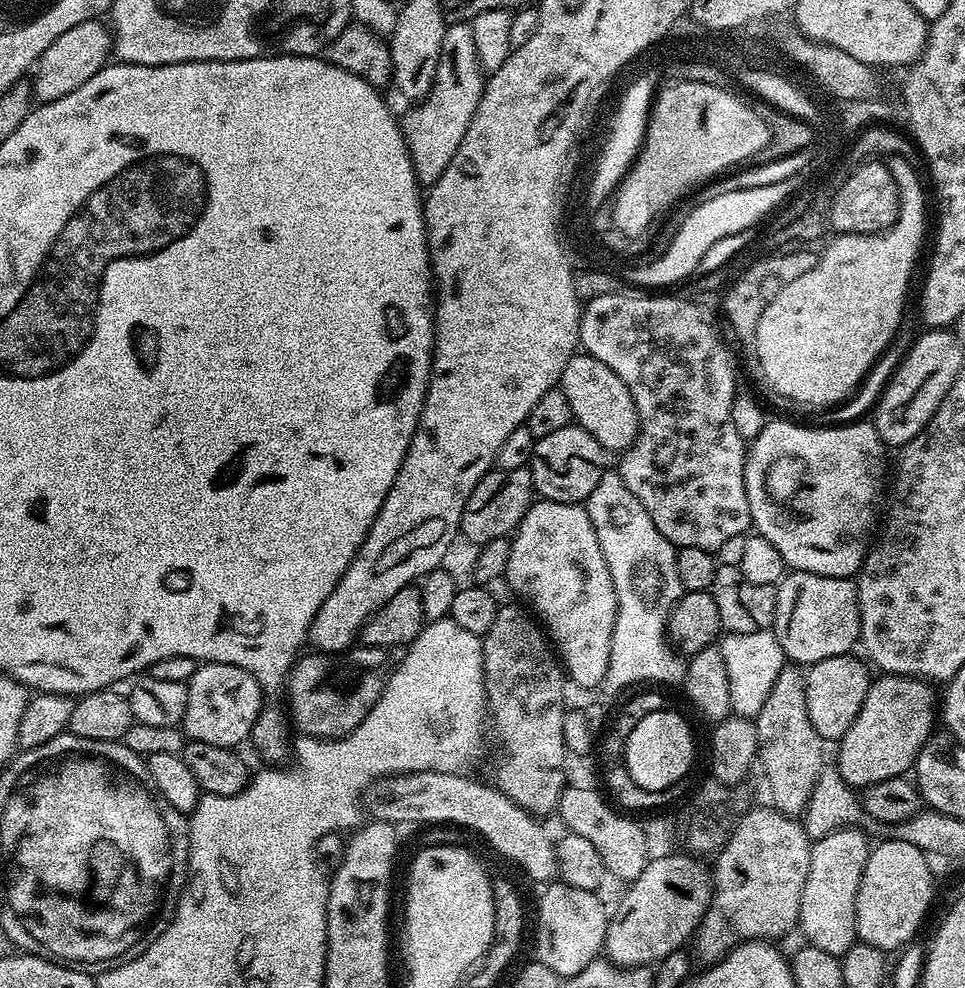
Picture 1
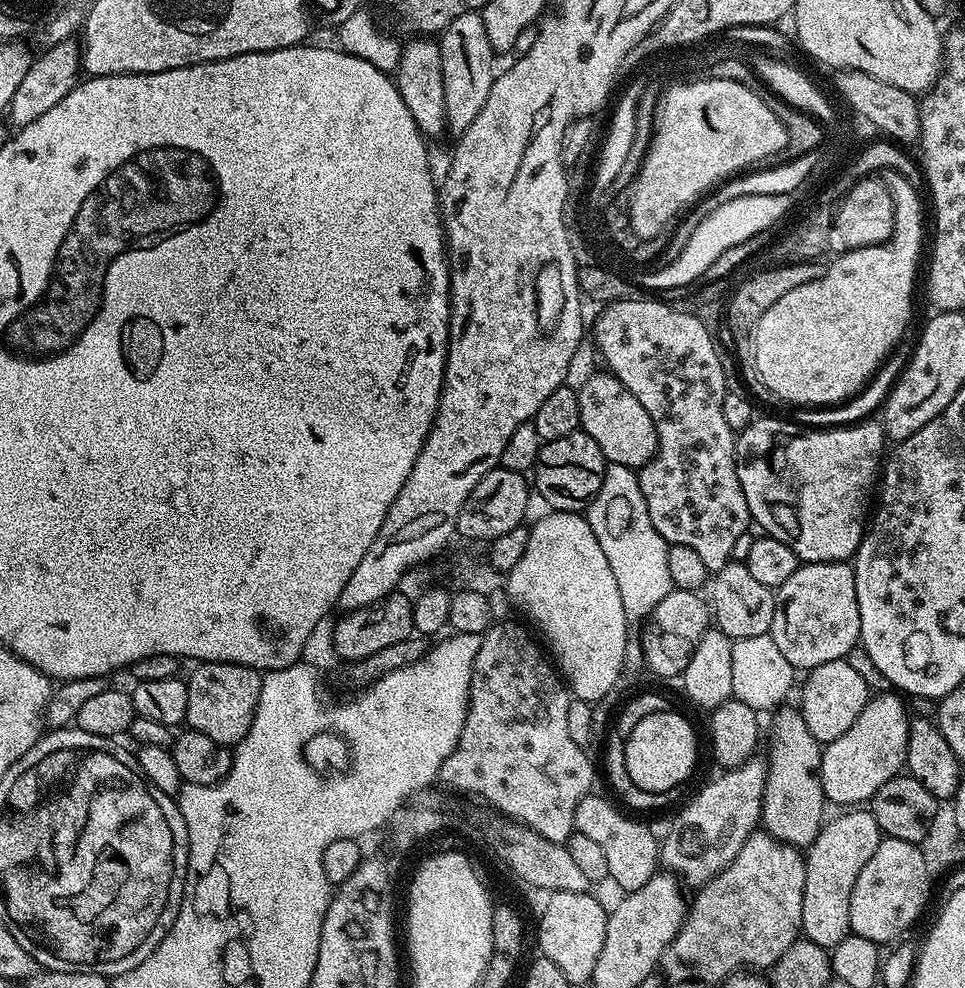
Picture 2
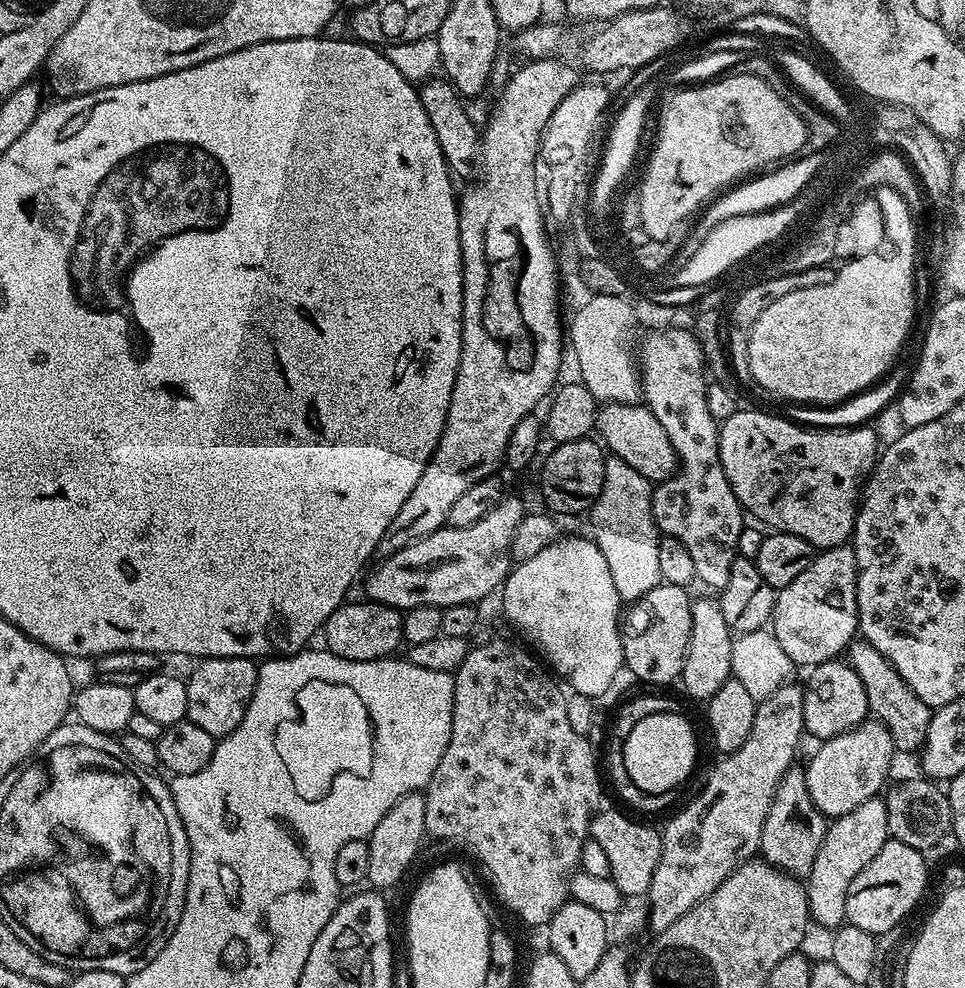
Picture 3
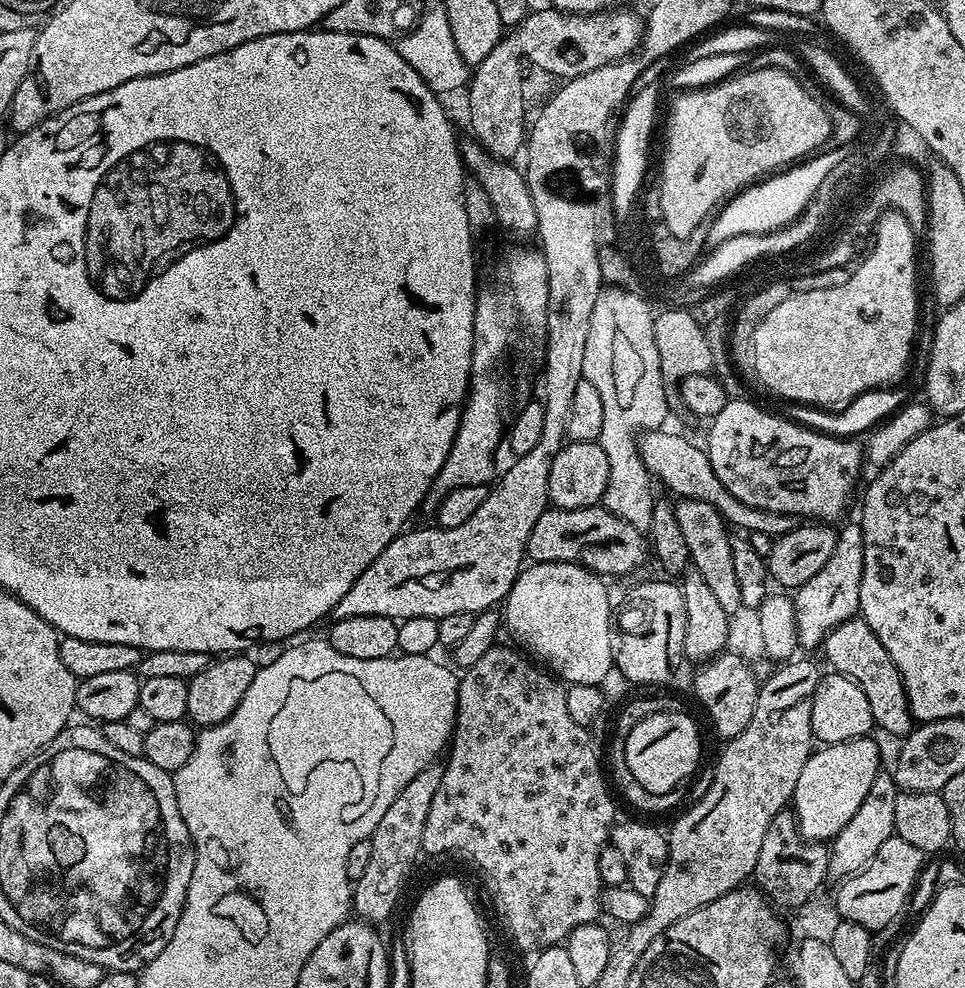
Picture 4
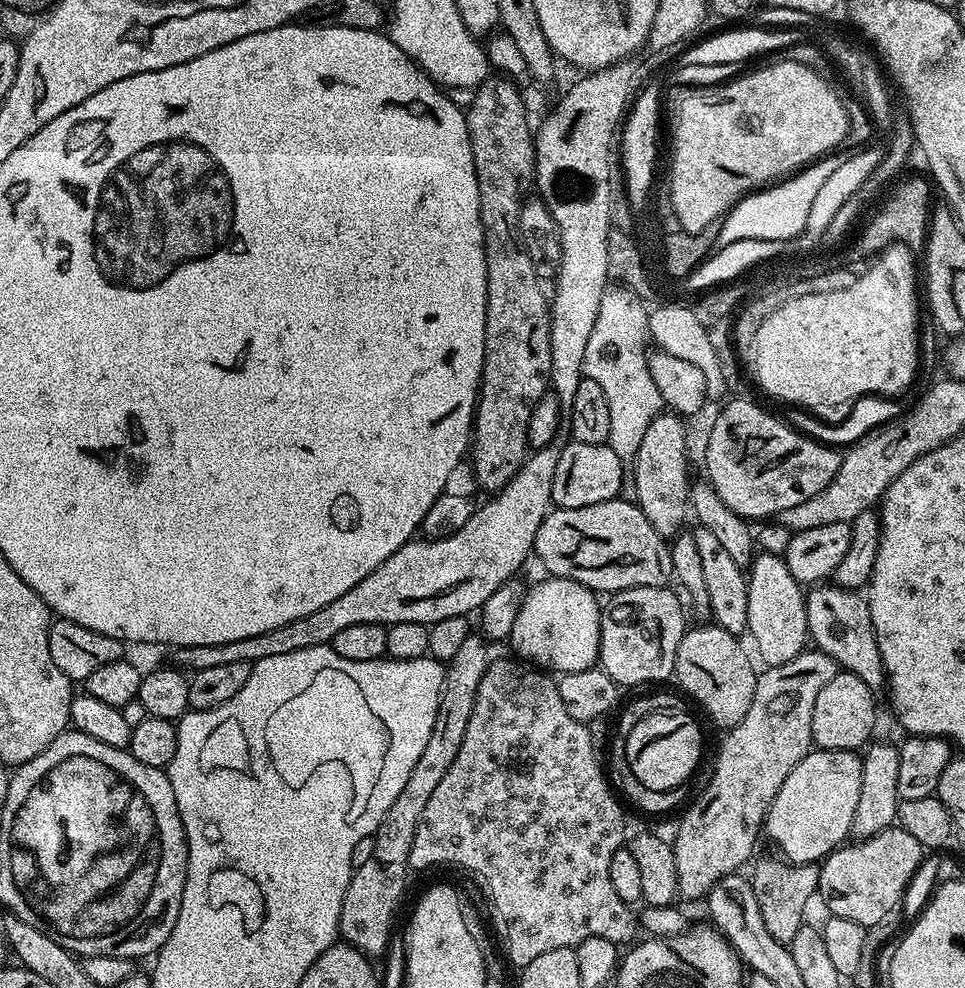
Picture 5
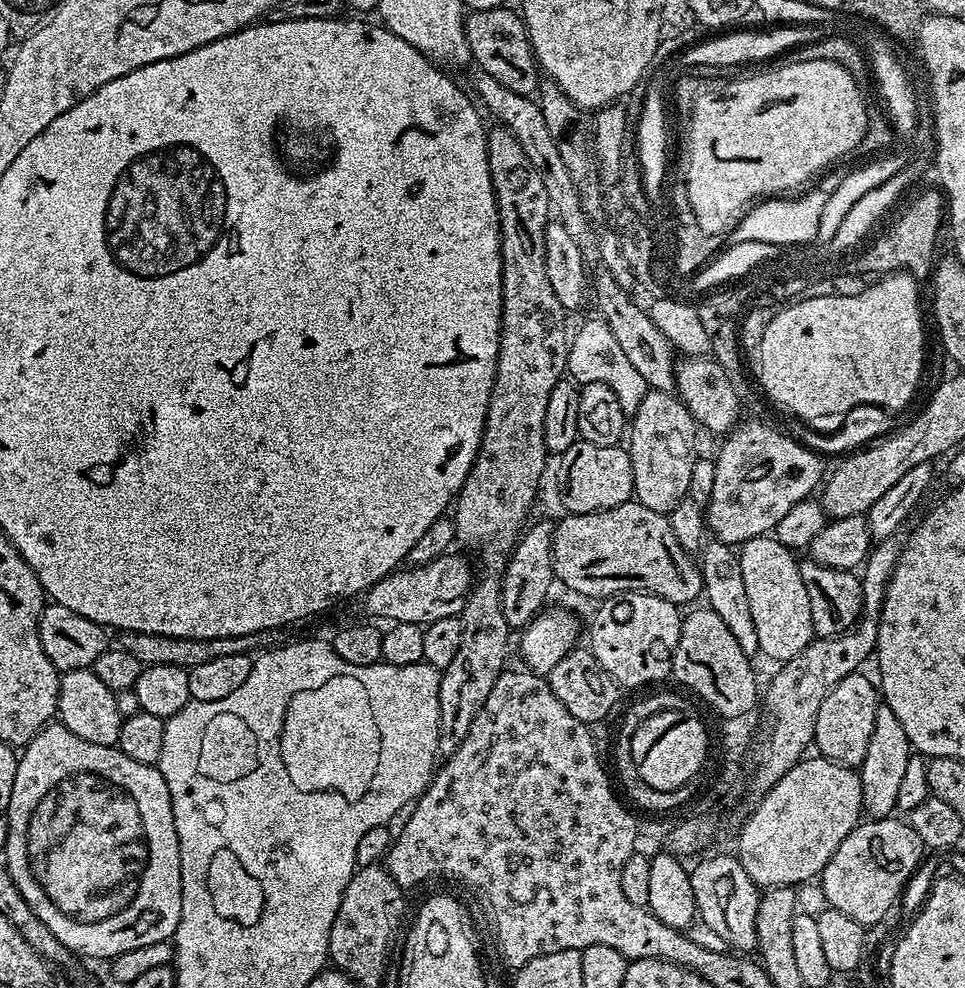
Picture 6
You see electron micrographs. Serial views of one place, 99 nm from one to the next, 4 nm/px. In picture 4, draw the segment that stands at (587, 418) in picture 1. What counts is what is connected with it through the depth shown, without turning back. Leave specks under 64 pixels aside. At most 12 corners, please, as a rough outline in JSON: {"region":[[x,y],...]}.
{"region":[[676,432],[639,437],[646,470],[673,497],[714,506],[733,529],[775,538],[797,517],[746,506],[708,453]]}

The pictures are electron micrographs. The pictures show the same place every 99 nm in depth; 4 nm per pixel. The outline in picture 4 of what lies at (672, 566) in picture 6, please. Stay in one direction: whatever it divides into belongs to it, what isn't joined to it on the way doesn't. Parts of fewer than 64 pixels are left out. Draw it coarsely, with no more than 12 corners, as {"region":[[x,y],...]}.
{"region":[[549,506],[529,561],[570,562],[601,578],[646,556],[646,536],[603,506]]}

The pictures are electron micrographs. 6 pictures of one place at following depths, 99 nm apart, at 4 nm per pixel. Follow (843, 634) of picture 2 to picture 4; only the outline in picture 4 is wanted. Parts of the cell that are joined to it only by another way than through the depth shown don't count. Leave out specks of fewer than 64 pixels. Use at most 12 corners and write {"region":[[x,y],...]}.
{"region":[[859,523],[791,597],[796,638],[819,649],[860,610]]}

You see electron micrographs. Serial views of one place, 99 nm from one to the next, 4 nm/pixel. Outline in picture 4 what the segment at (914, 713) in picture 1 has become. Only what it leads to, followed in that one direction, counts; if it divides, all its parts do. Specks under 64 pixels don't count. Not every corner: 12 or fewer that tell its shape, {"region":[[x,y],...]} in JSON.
{"region":[[871,735],[813,751],[790,808],[831,841],[882,772]]}

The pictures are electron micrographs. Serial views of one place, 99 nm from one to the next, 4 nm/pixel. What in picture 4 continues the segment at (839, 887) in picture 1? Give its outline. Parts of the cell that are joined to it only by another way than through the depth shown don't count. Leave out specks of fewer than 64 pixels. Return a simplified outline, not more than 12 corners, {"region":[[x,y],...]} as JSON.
{"region":[[891,775],[874,778],[830,841],[828,875],[853,876],[894,835]]}

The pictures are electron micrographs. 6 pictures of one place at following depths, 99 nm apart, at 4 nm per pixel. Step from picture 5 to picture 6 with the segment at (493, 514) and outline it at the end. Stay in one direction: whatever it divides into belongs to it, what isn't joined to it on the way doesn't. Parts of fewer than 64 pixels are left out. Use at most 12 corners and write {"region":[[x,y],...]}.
{"region":[[445,554],[363,593],[377,621],[427,626],[459,616],[472,568]]}

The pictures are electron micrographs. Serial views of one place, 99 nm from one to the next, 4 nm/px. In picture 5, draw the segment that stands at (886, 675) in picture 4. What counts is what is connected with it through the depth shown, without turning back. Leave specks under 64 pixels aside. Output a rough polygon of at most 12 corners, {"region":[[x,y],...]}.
{"region":[[832,582],[809,587],[811,643],[874,690],[886,677],[870,606]]}

